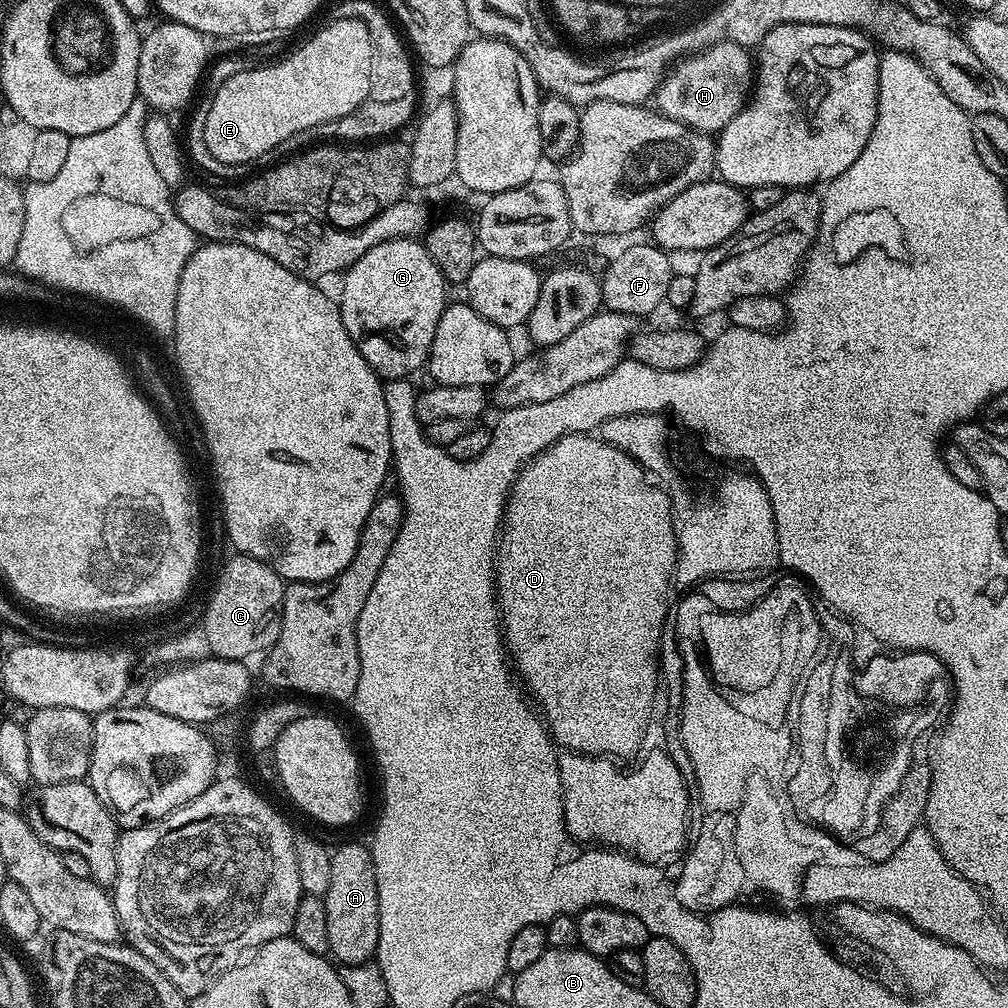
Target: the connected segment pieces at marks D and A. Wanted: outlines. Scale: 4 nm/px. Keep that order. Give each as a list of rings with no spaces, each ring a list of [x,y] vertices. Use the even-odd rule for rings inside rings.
[[[573,434],[554,441],[545,452],[539,452],[534,459],[529,460],[517,472],[516,480],[512,483],[512,490],[508,493],[508,503],[504,505],[502,531],[498,536],[498,555],[494,560],[496,599],[502,621],[502,639],[506,646],[512,648],[512,652],[516,652],[516,660],[520,660],[520,668],[524,668],[524,676],[528,676],[528,684],[532,684],[532,688],[536,688],[536,696],[540,696],[540,700],[544,700],[544,708],[548,708],[548,720],[552,720],[552,727],[556,728],[556,736],[560,736],[560,740],[564,740],[564,744],[572,744],[572,748],[584,748],[584,752],[620,752],[626,754],[633,752],[640,744],[641,738],[645,737],[652,691],[654,691],[656,684],[656,642],[659,635],[660,621],[662,621],[664,613],[665,585],[668,580],[669,568],[672,568],[673,559],[672,530],[668,519],[669,506],[665,503],[664,496],[660,495],[660,492],[655,492],[653,488],[644,484],[640,463],[634,458],[630,458],[622,450],[618,450],[614,445],[607,444],[596,434]]]
[[[367,843],[344,844],[332,852],[330,886],[322,899],[326,906],[326,934],[331,955],[344,966],[369,963],[376,955],[380,931],[378,882],[374,874],[372,849]]]

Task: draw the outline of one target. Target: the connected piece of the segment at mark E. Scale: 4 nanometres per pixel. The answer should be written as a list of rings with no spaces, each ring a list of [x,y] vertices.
[[[332,18],[301,48],[281,58],[277,64],[264,64],[261,68],[245,67],[212,92],[212,101],[205,111],[205,140],[213,158],[220,163],[251,165],[251,160],[264,156],[284,145],[286,138],[300,132],[319,129],[321,124],[342,114],[350,114],[359,104],[369,99],[370,66],[372,65],[372,39],[364,21],[355,18]]]

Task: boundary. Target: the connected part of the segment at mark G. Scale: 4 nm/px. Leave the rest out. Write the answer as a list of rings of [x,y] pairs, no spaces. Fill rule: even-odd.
[[[416,238],[382,242],[366,250],[366,254],[343,273],[342,280],[344,289],[338,295],[338,307],[346,326],[346,334],[350,334],[354,346],[358,346],[362,358],[366,358],[381,381],[403,380],[411,377],[411,372],[416,372],[419,368],[421,371],[428,363],[436,327],[446,307],[444,275],[438,270],[434,258],[430,258],[430,254],[424,249],[423,243]]]

